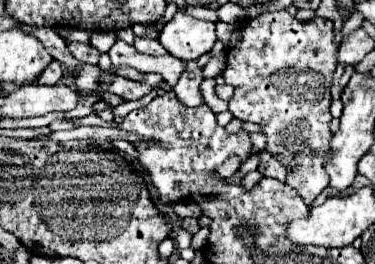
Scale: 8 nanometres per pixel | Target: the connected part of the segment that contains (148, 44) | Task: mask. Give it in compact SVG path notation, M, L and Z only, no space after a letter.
M135 37L133 47L139 53L145 53L145 55L167 55L167 51L163 49L163 45L159 41L149 39L149 37Z

